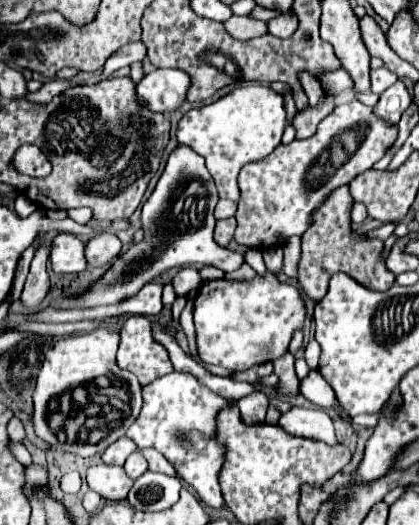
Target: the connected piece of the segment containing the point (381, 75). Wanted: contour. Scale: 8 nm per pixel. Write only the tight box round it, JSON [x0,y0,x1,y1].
[372,67,398,95]

